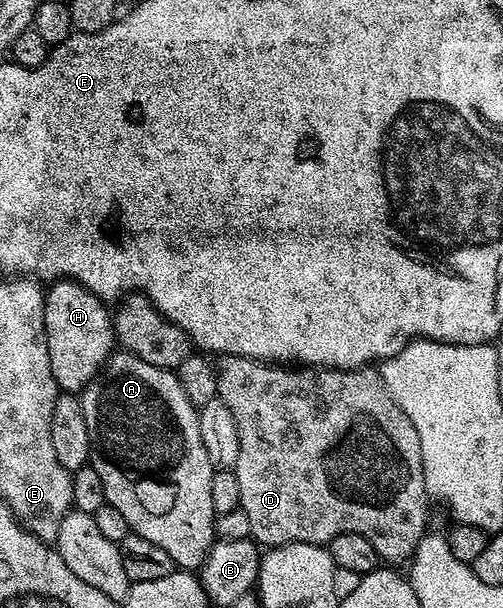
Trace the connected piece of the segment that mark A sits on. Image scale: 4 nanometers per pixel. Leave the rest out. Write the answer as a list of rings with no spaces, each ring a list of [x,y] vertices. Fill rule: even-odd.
[[[115,351],[110,354],[110,358],[106,360],[105,365],[98,372],[98,376],[86,384],[80,396],[84,407],[84,419],[88,419],[88,435],[90,436],[89,464],[94,466],[96,475],[100,475],[100,480],[104,482],[106,504],[116,507],[116,511],[120,511],[120,515],[124,515],[124,523],[128,523],[132,533],[140,535],[144,539],[152,539],[152,543],[156,543],[156,547],[164,547],[164,551],[168,551],[168,555],[172,555],[175,566],[179,570],[201,570],[202,564],[206,561],[206,556],[210,554],[210,549],[214,546],[216,540],[214,532],[216,514],[212,507],[212,475],[216,470],[214,464],[208,459],[208,451],[204,451],[204,443],[200,439],[199,406],[192,404],[188,399],[188,395],[184,395],[184,387],[180,387],[177,372],[173,369],[152,367],[152,363],[144,363],[144,359],[140,359],[136,355],[125,351]]]

